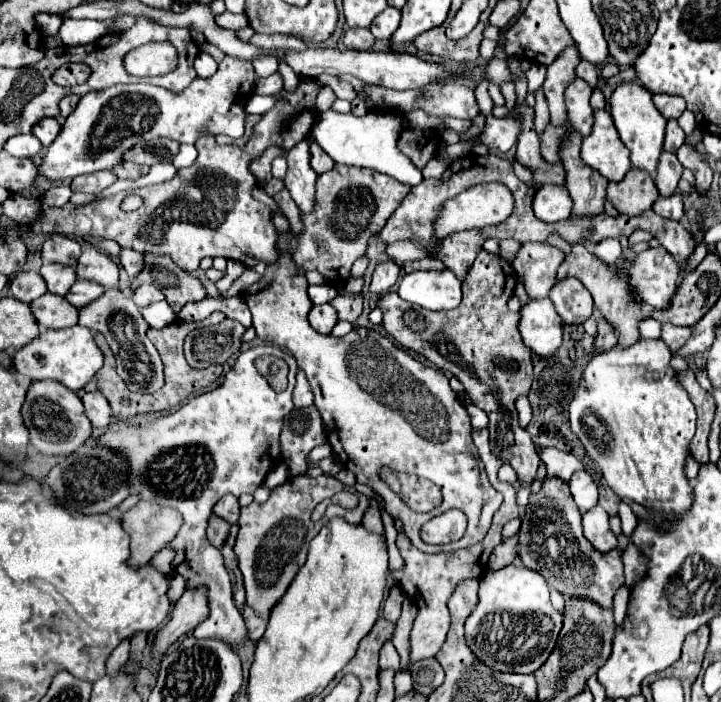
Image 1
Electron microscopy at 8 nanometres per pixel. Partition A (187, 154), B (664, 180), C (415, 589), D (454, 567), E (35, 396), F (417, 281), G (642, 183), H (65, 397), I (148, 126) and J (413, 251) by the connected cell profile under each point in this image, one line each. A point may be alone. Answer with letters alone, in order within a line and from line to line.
A
B
C D
E H
F
G
I
J

